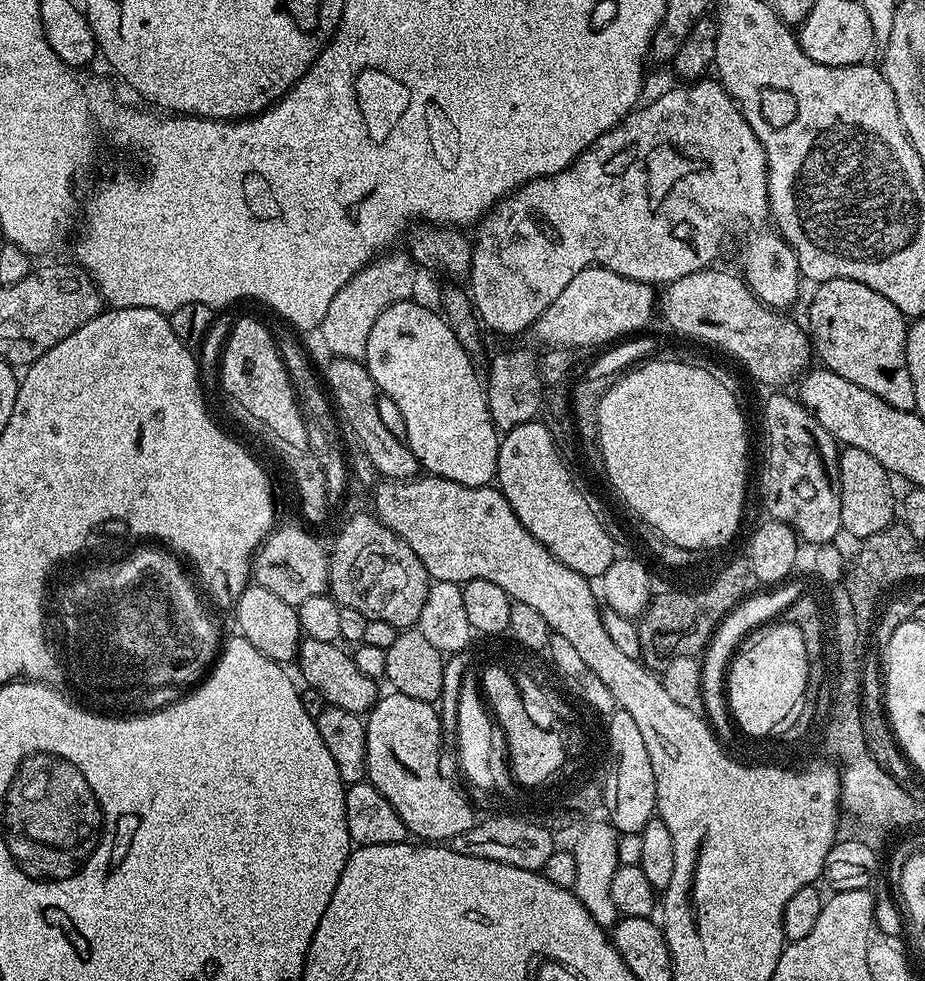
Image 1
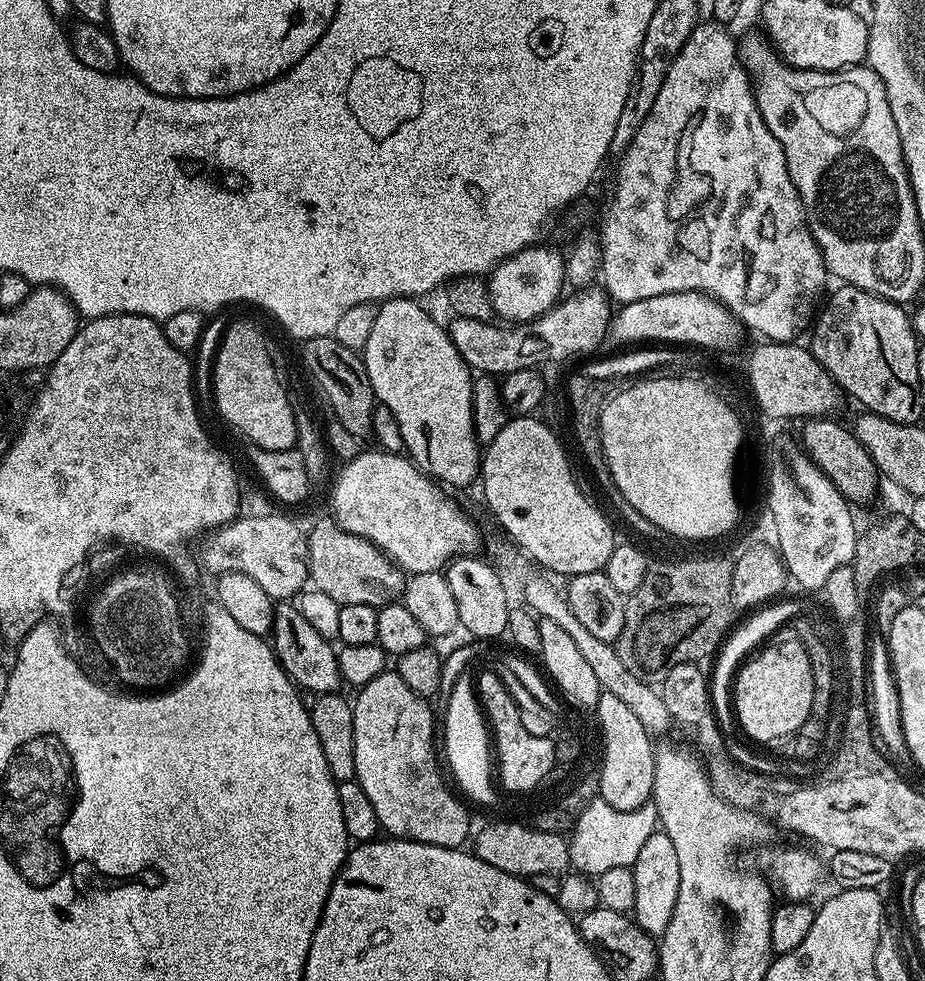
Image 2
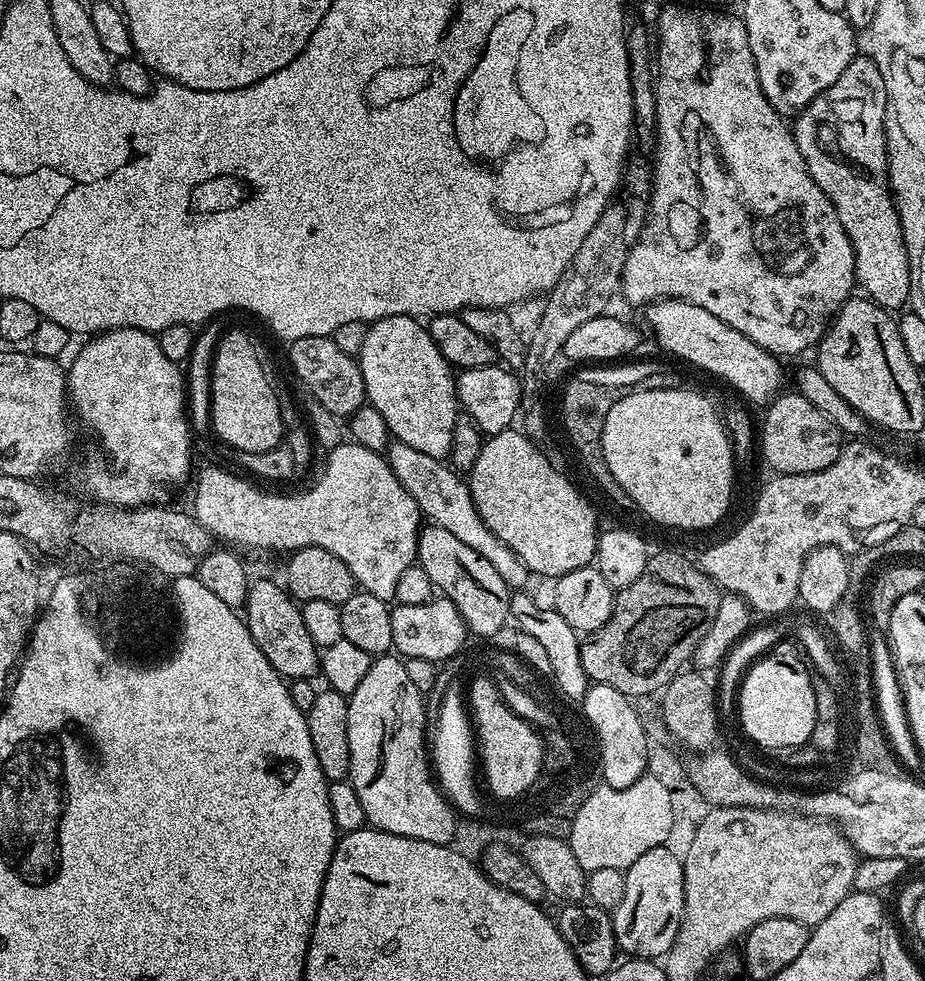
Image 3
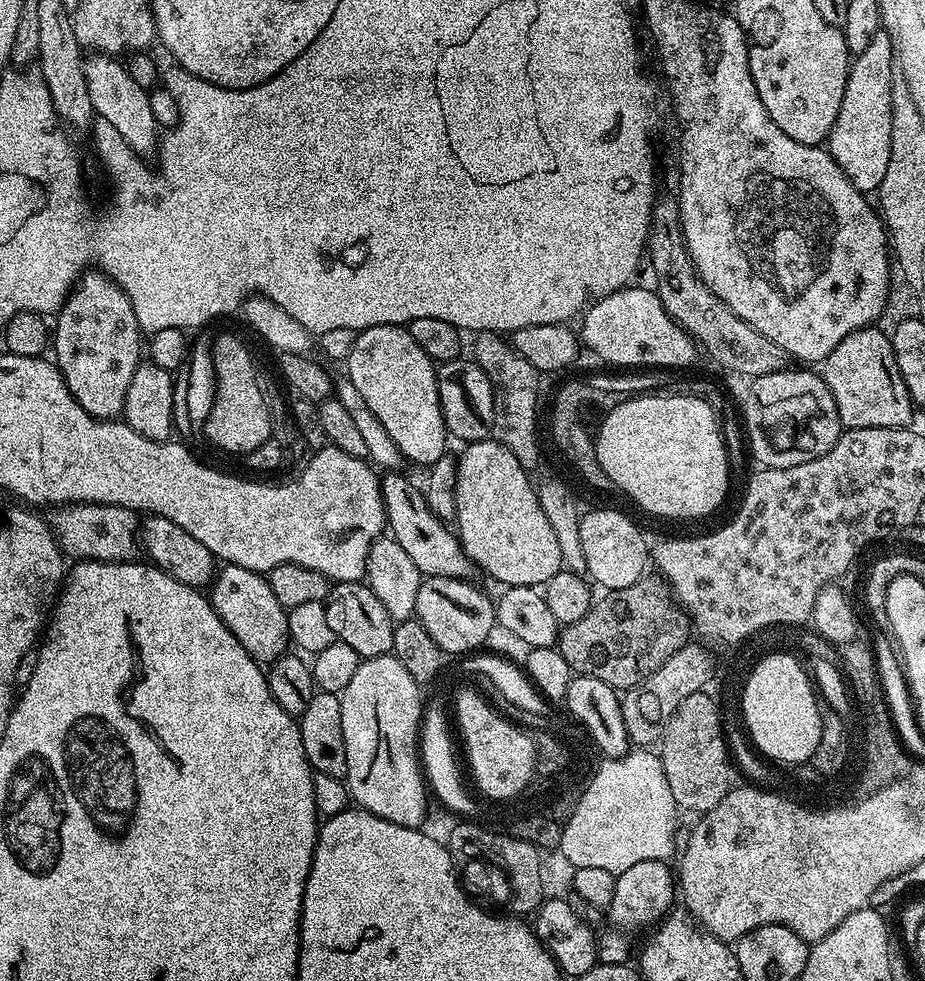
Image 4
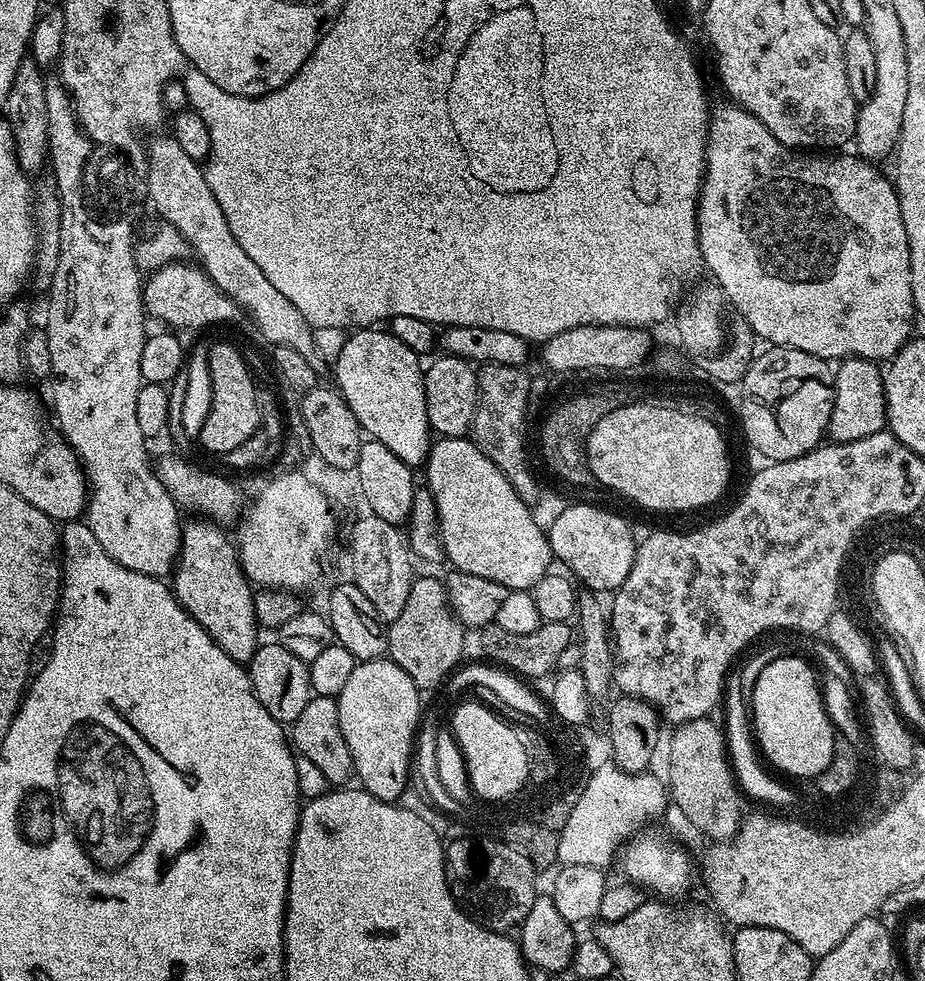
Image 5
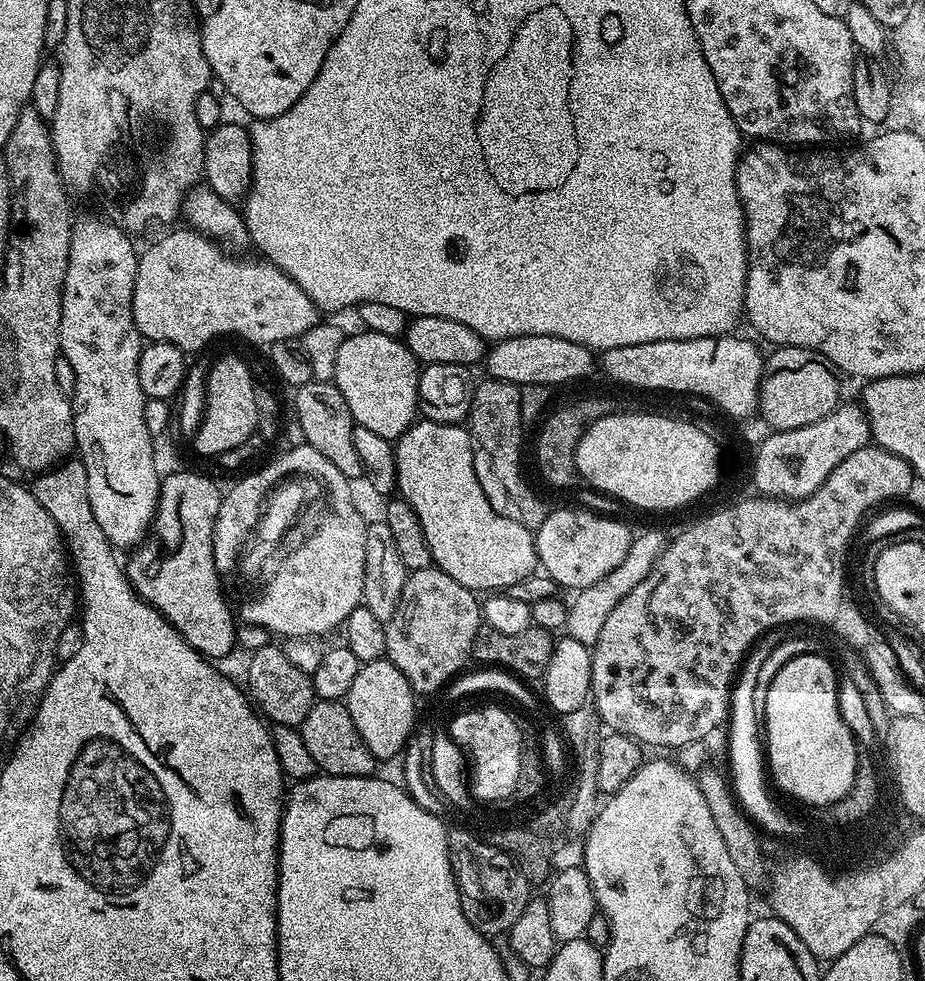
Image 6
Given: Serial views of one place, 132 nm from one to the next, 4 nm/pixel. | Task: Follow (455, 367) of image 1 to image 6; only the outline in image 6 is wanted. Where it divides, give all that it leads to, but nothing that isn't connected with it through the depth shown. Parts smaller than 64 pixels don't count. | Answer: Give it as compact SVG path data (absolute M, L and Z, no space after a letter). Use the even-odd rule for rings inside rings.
M360 330L357 336L345 335L342 346L338 346L338 360L334 377L336 389L346 398L346 406L350 410L353 421L366 430L374 430L382 438L393 442L399 440L407 428L414 423L418 416L418 389L420 374L418 361L412 355L407 344L397 337Z

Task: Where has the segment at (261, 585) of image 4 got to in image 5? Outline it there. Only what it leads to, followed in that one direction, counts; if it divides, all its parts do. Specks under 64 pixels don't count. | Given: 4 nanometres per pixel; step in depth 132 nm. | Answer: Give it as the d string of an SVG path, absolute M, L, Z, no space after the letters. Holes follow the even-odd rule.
M196 518L193 524L183 525L180 554L170 580L170 587L176 594L177 602L204 627L210 638L214 638L216 645L226 650L226 654L230 654L230 658L234 658L239 664L247 665L249 660L254 658L258 647L258 639L256 640L258 625L254 610L256 597L253 585L240 569L240 558L233 541L231 544L223 532L225 531L221 525L204 518Z

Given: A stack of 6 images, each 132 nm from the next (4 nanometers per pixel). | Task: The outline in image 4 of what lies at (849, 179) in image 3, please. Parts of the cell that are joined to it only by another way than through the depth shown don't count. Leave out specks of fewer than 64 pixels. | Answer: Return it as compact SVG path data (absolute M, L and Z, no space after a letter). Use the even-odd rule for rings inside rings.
M881 30L851 61L846 82L846 94L842 94L842 106L838 118L830 130L826 147L838 166L852 179L861 192L868 194L879 189L886 178L886 166L890 166L890 142L892 141L892 59L894 50L888 33Z

